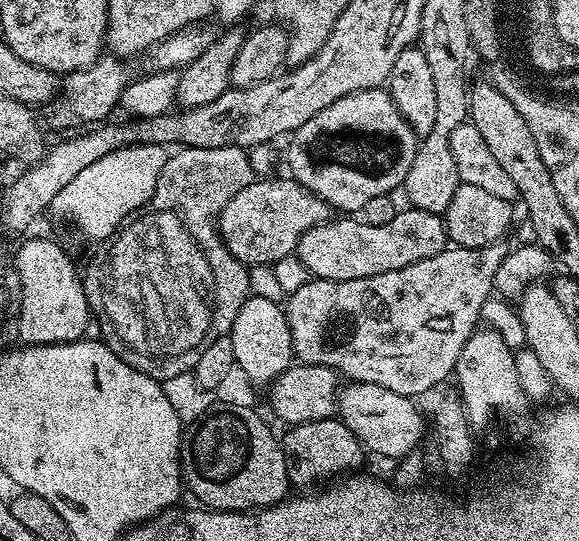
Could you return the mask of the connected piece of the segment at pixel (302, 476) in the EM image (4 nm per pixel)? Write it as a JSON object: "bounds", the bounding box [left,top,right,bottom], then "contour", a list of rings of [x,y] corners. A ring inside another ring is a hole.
{"bounds":[280,417,367,489],"contour":[[[336,417],[295,423],[286,431],[289,432],[280,436],[281,448],[287,461],[287,477],[294,488],[309,489],[312,483],[321,485],[346,473],[356,472],[360,468],[357,466],[367,458],[367,452],[355,433],[351,433],[351,429],[347,429],[347,425]]]}

